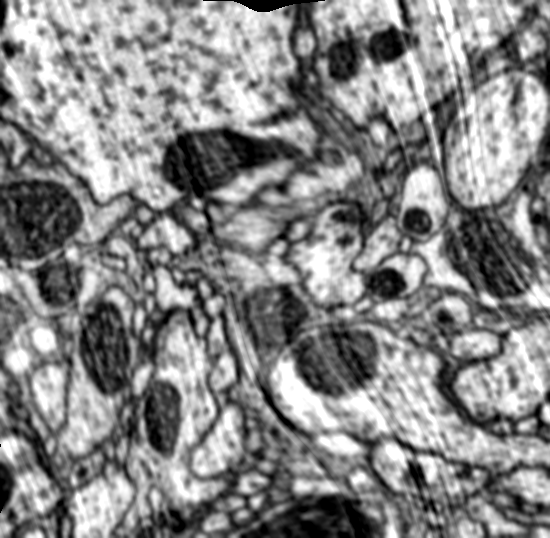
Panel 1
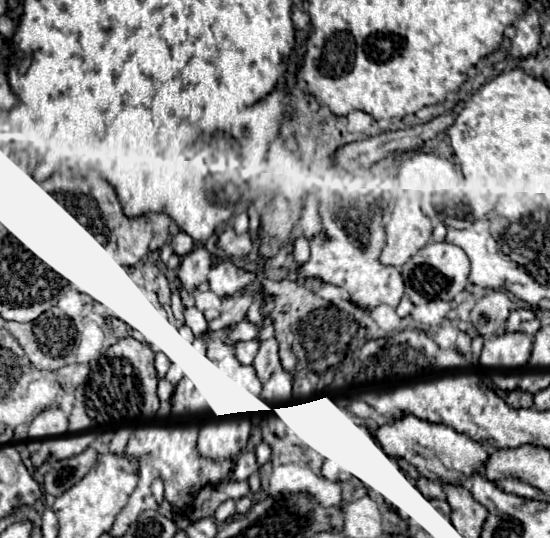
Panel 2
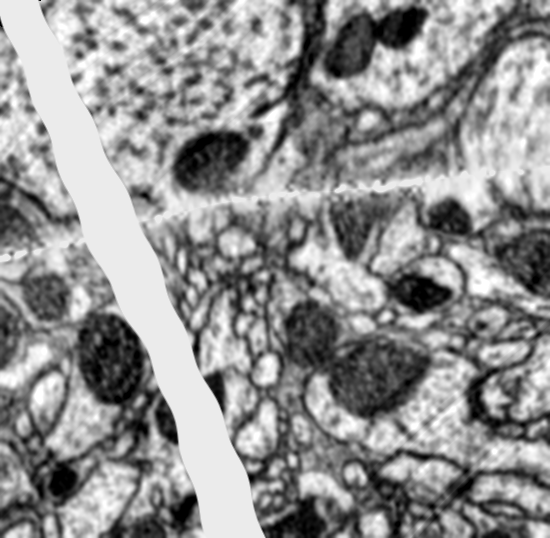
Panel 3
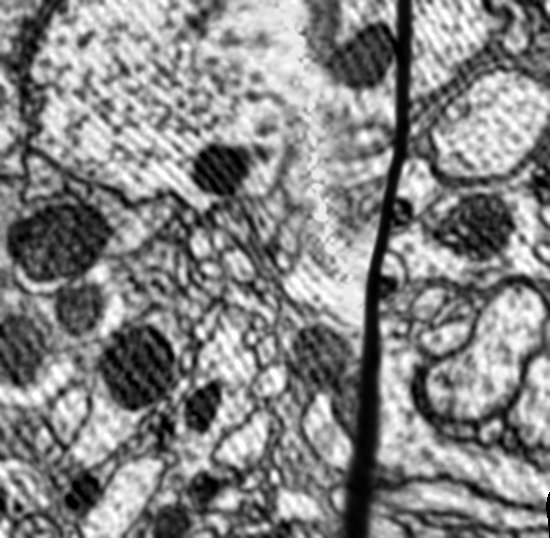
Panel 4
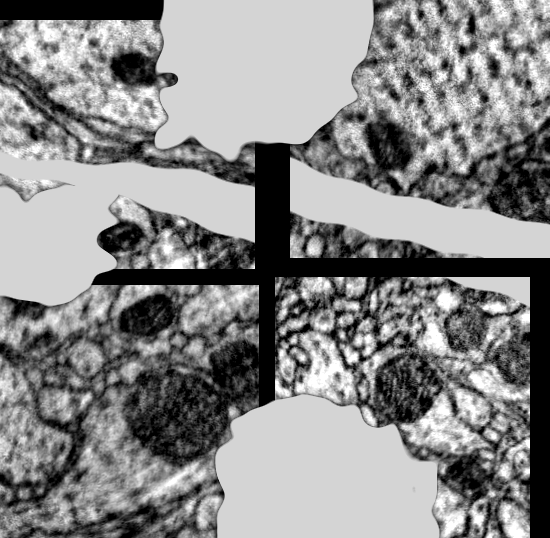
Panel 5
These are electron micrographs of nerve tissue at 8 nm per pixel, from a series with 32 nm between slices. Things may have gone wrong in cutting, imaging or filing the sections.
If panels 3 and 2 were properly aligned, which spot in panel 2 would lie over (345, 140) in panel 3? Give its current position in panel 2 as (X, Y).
(332, 140)

